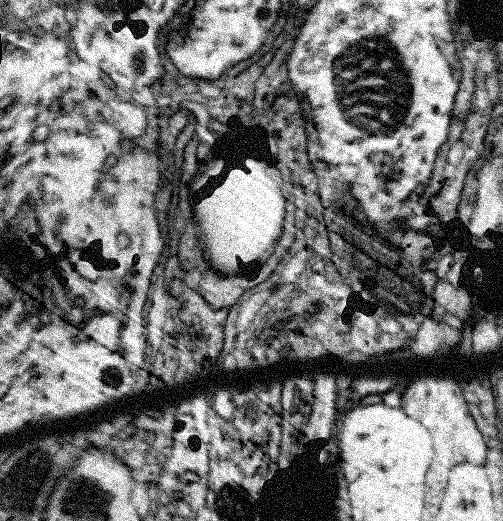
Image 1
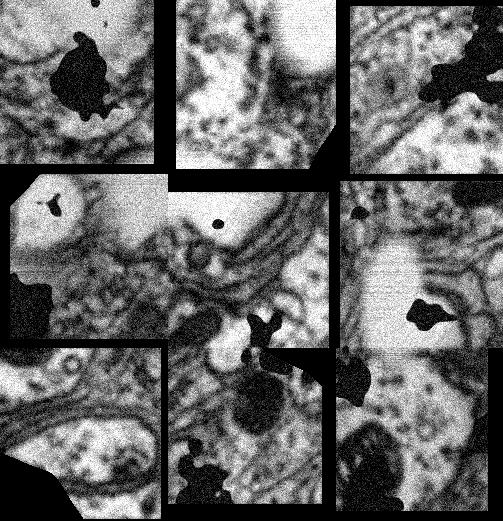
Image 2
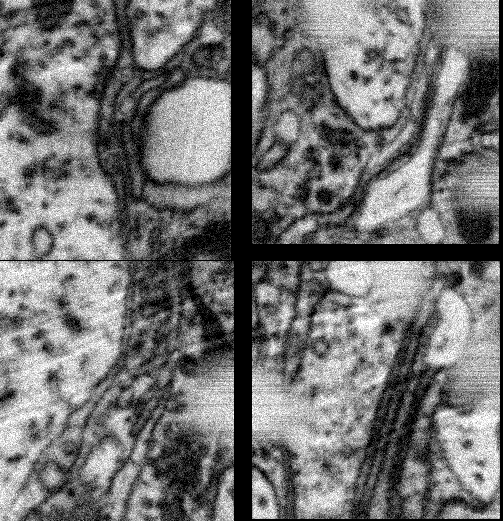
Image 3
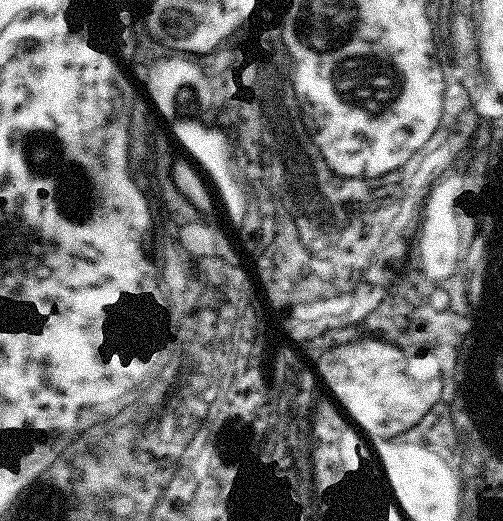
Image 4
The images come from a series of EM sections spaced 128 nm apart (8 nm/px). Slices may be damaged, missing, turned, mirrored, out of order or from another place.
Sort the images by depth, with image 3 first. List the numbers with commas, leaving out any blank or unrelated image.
3, 4, 1, 2

